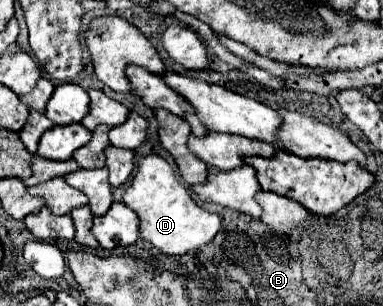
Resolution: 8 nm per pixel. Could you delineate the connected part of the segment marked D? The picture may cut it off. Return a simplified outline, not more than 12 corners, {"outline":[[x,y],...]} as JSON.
{"outline":[[139,160],[123,202],[163,254],[209,244],[221,218],[193,202],[173,166]]}

